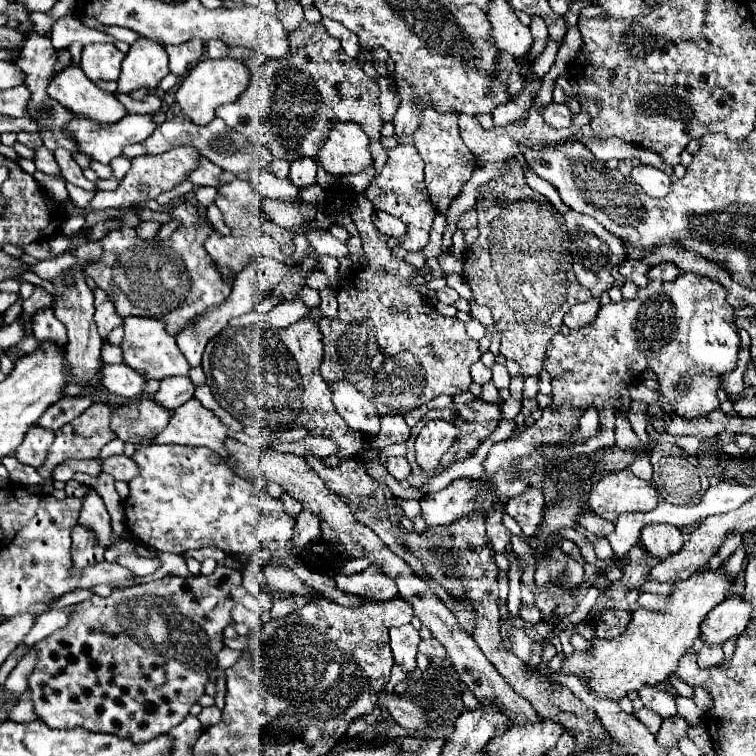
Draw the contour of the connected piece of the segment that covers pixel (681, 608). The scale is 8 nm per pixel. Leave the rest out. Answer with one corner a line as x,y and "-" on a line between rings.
722,567
706,571
698,569
686,581
676,581
672,585
670,601
662,611
640,607
632,615
628,631
622,637
612,641
596,639
590,651
574,651
564,657
558,673
586,681
588,691
596,699
608,701
618,701
632,691
640,691
644,685
664,683
676,671
680,657
692,647
694,639
698,639
704,617
728,597
732,583
734,581
724,575

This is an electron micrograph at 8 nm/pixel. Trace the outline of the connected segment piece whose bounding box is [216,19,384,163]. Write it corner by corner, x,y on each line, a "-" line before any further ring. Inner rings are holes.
304,19
294,31
288,33
288,41
290,51
286,57
268,59
264,65
254,65
254,61
250,63
250,59
246,59
246,65
252,69
264,69
264,75
254,73
246,91
234,103
218,107
216,117
224,119
232,129
248,137
252,143
264,145
274,157
288,163
300,157
316,157
334,123
358,123
370,141
378,141
384,125
378,105
378,79
368,77
362,71
362,65
344,53
340,41
330,37
322,23
308,23

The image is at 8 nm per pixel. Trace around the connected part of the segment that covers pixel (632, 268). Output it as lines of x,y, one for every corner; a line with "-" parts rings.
626,261
626,263
620,265
620,273
628,281
632,281
636,287
644,287
648,283
646,271
648,271
648,267
646,265
640,265
640,261

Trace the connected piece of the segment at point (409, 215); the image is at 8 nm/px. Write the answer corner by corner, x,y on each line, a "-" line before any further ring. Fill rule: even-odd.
398,145
396,149
388,151
388,155
388,163
382,167
372,185
364,191
364,195
374,203
376,211
386,211
398,217
404,225
408,225
408,235
402,241
406,245
400,247
406,251
420,251
428,243
428,231
436,215
430,197
424,189
424,161
414,145

